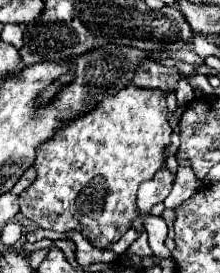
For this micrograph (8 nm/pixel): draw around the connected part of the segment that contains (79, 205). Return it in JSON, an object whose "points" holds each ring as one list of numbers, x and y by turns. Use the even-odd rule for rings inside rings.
{"points":[[123,87,119,93,95,103,91,111,67,119,55,129,53,137,41,143,35,151,37,179,19,195,21,213,35,221,43,229,67,231,77,229,95,243,99,249,107,249,111,243,131,227,131,221,139,215,135,207,135,193,141,181,151,179,163,165,163,149,169,145,171,125,167,123,167,103,159,89]]}

